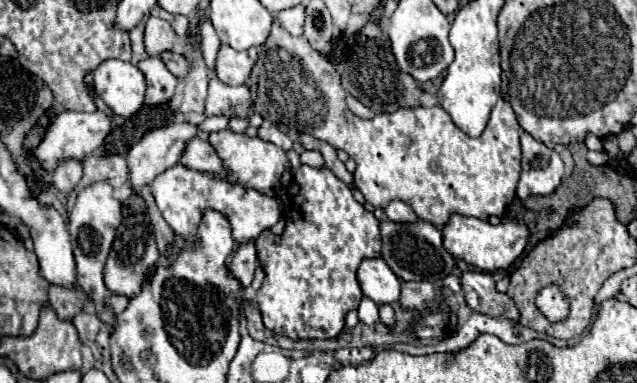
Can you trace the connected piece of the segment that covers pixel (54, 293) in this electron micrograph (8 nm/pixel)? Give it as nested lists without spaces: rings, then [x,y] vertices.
[[[50,284],[50,288],[48,288],[48,304],[56,310],[58,318],[72,320],[78,312],[84,310],[84,306],[88,304],[88,296],[78,286],[68,288],[68,286]]]

